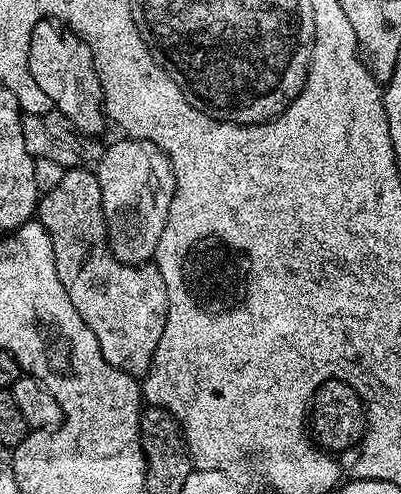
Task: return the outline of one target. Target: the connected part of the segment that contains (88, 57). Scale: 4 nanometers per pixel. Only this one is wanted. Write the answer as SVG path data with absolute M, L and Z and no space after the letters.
M51 18L38 21L30 38L28 65L34 82L38 82L41 97L55 111L66 114L66 118L74 122L74 126L83 136L100 138L105 135L104 91L96 73L96 63L90 46L86 46L80 36Z

